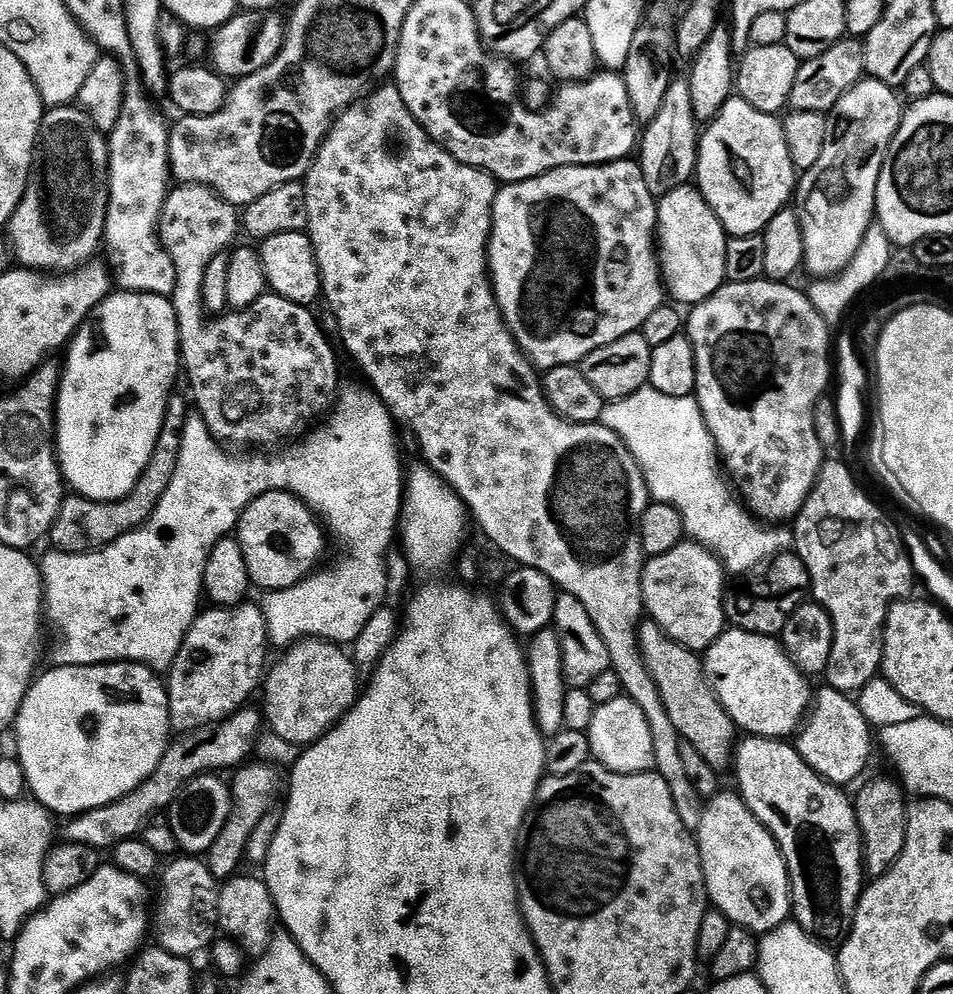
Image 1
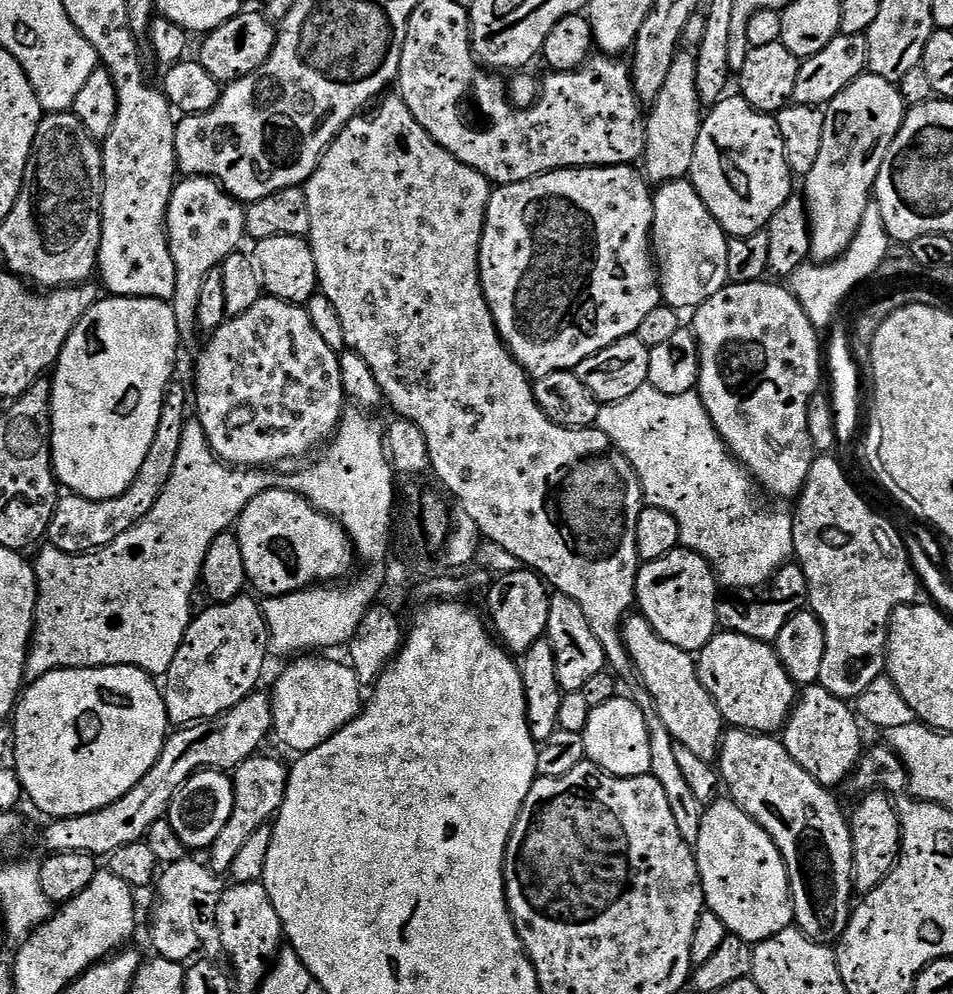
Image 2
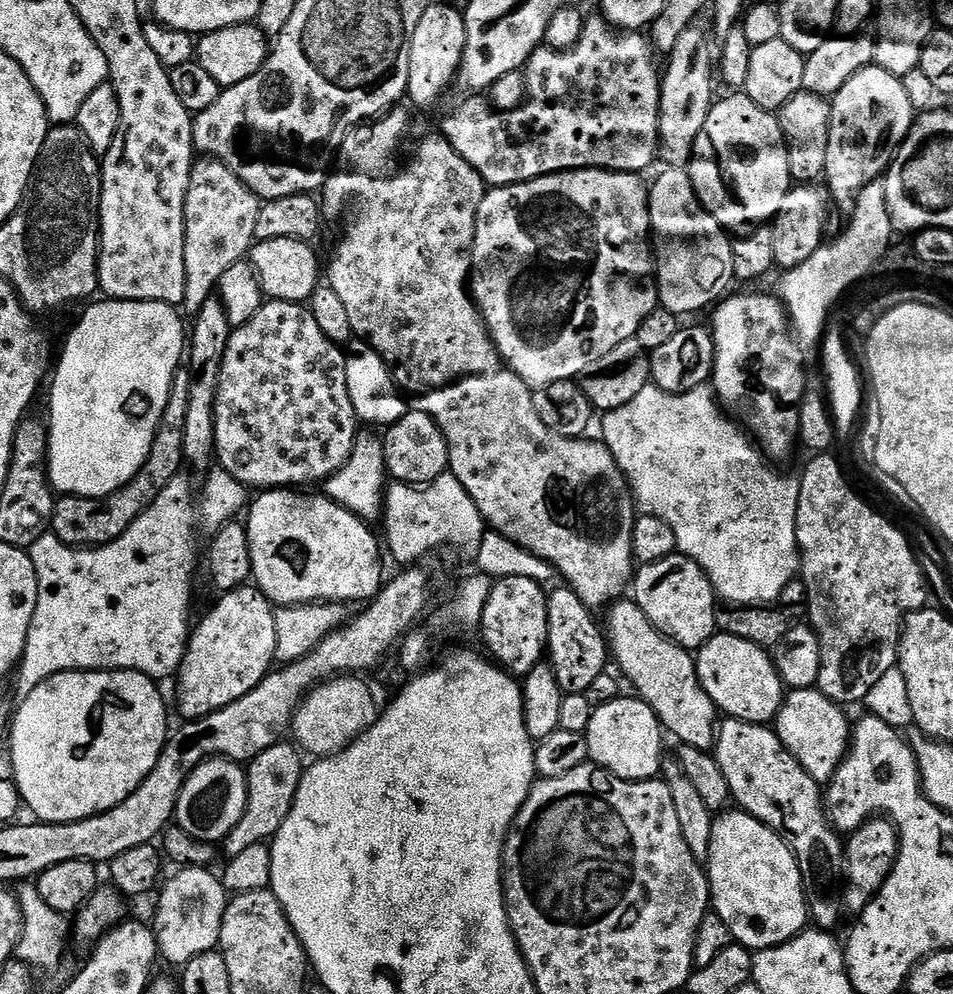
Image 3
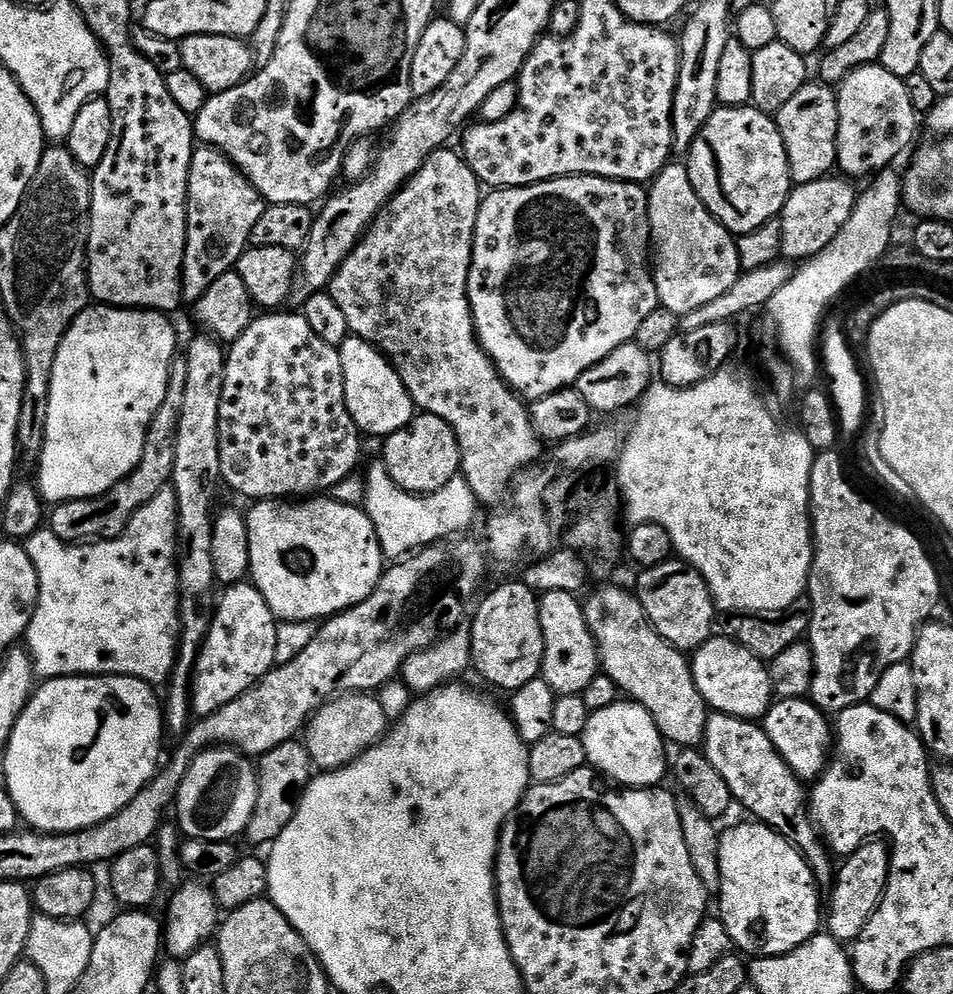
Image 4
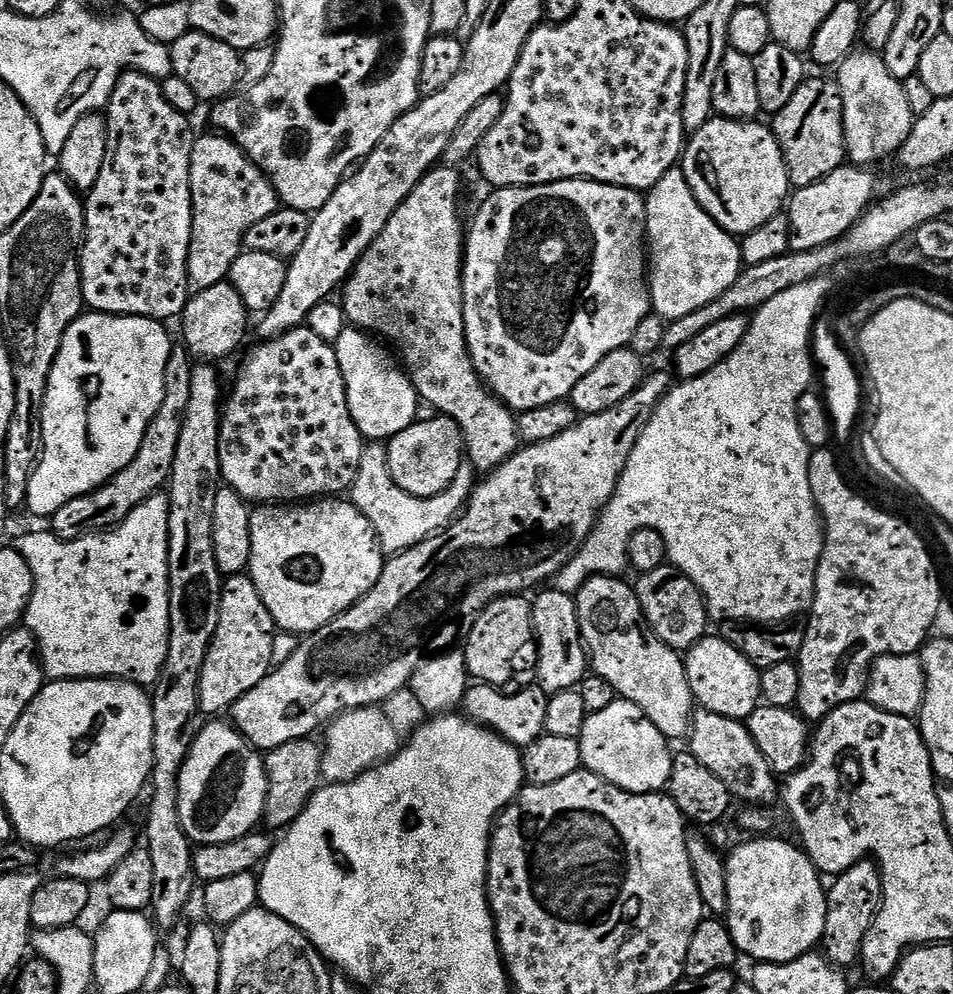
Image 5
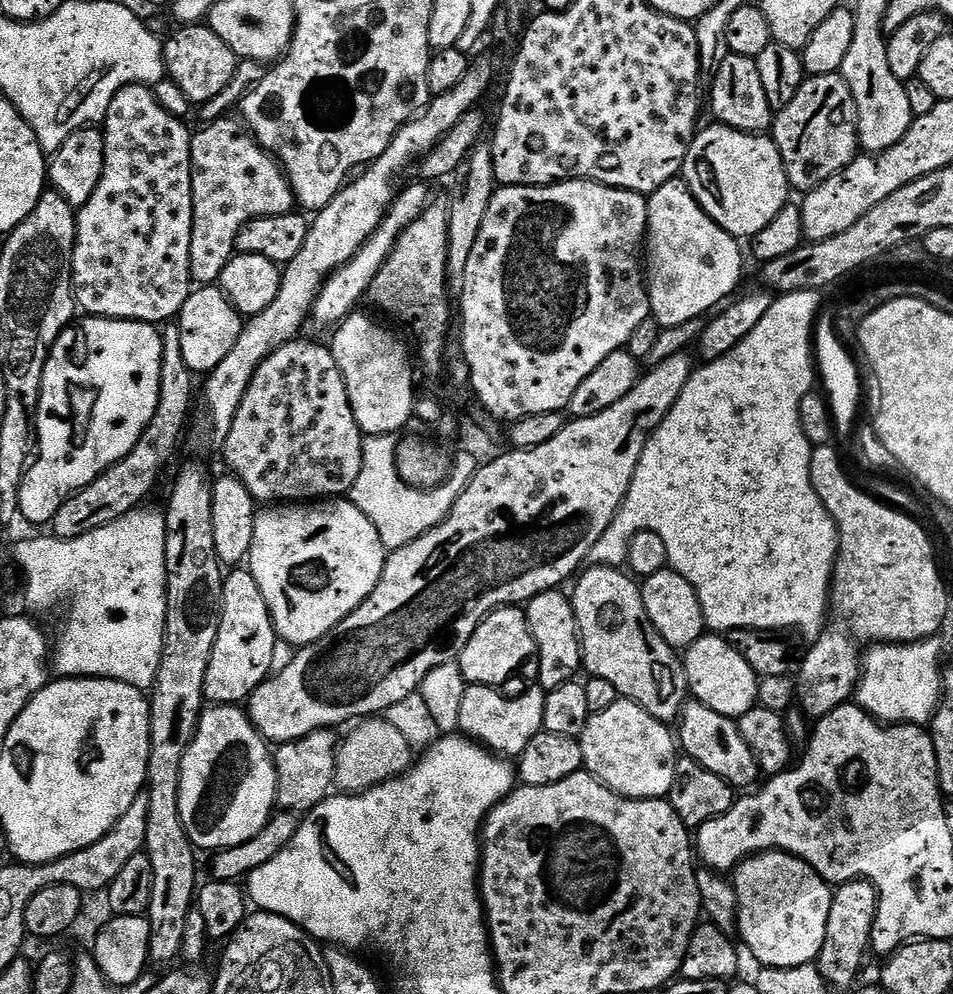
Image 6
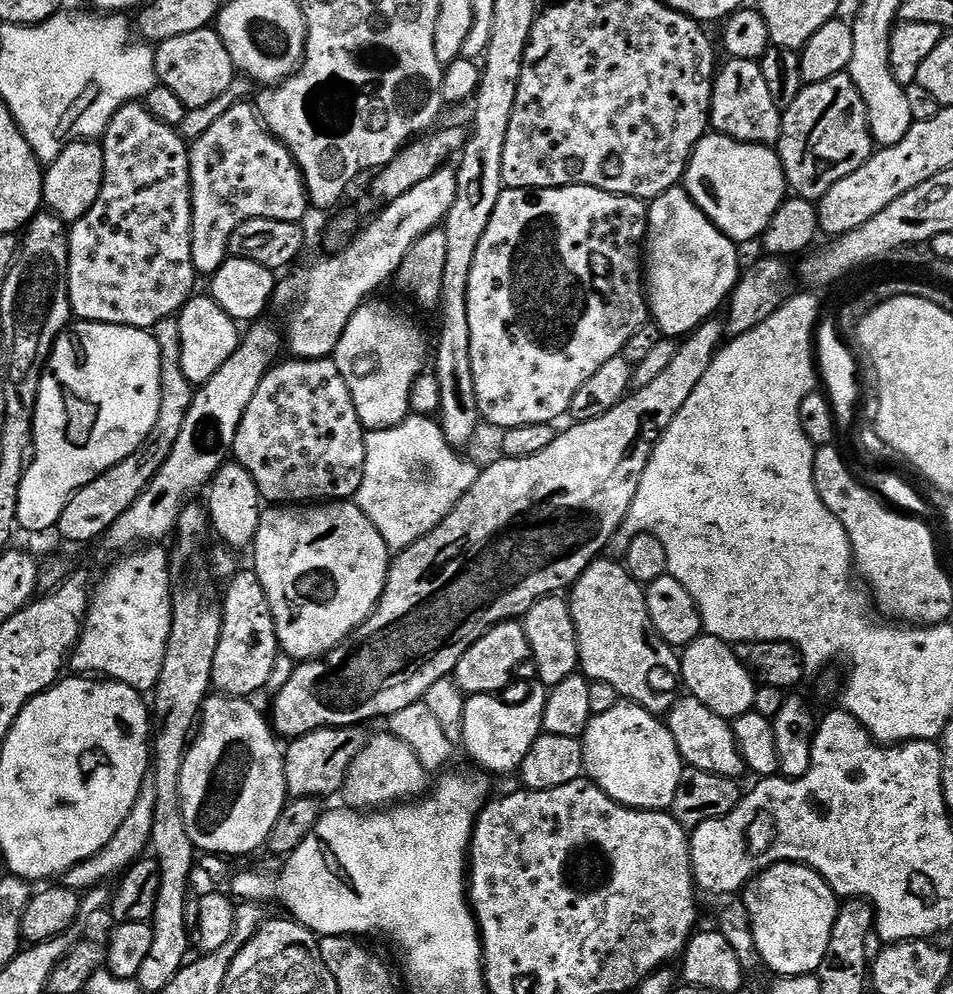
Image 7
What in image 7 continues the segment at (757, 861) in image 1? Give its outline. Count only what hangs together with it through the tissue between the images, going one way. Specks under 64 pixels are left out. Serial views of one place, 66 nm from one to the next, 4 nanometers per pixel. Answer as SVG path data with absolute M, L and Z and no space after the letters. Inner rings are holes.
M803 862L771 864L748 881L742 899L761 965L780 978L815 974L826 958L838 911L838 897L831 886Z

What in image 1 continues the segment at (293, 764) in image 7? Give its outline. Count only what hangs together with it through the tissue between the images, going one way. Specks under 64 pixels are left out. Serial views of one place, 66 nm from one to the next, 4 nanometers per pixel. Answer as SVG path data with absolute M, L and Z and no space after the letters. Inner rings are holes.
M263 762L245 763L231 773L230 791L232 793L232 809L226 818L226 826L222 826L218 838L206 853L206 863L210 874L217 882L228 880L241 871L240 863L246 860L250 834L254 834L254 826L262 820L264 815L273 807L272 799L276 796L276 776L271 767Z

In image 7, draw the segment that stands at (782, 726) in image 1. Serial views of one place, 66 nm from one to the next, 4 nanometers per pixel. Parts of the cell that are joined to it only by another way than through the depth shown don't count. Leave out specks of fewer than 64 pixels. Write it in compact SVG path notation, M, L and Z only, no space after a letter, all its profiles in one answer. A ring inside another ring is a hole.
M701 634L692 644L683 649L680 656L680 674L685 689L689 688L709 708L714 716L723 716L731 722L737 716L753 711L757 683L746 670L746 666L736 657L733 645Z

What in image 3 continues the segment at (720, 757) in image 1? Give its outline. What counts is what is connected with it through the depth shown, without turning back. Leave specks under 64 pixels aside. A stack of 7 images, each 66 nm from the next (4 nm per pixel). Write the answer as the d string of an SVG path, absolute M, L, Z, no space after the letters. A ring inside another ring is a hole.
M621 598L615 601L607 609L606 615L606 645L611 659L620 667L619 675L640 691L637 692L639 699L645 700L650 710L654 710L661 729L680 744L711 749L716 743L718 709L700 685L693 653L662 635L650 618L642 614L635 599Z

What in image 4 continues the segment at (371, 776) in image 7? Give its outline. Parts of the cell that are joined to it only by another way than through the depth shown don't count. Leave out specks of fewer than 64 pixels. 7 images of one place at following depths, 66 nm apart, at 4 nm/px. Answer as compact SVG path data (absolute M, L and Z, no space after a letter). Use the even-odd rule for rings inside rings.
M349 692L339 698L333 698L312 713L308 723L302 729L302 743L310 754L313 769L320 772L333 772L336 768L345 768L354 758L358 758L366 750L370 750L384 737L390 727L390 719L383 713L377 697L362 692Z

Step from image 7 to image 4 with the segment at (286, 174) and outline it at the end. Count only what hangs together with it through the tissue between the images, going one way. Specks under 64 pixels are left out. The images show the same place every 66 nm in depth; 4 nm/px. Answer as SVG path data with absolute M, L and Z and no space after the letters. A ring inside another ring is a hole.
M200 146L193 151L188 175L186 226L190 226L190 220L194 218L198 230L253 231L265 207L266 202L256 187L224 157L219 148Z

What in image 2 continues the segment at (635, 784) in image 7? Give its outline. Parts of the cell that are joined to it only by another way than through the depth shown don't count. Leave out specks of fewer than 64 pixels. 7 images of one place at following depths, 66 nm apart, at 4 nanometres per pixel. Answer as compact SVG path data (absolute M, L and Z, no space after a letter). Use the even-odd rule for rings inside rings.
M617 698L591 709L583 730L586 757L611 776L647 776L652 771L648 723L635 699Z

